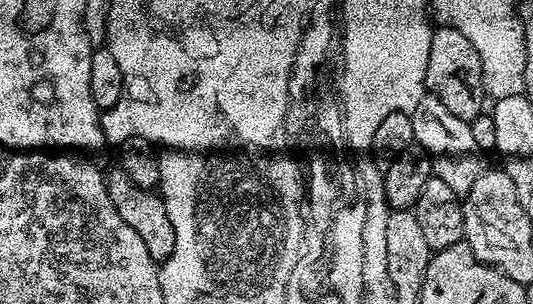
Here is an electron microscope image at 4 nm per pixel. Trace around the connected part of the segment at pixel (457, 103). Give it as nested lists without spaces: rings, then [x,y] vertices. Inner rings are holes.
[[[440,24],[431,34],[429,47],[429,67],[425,71],[426,88],[448,111],[453,111],[457,119],[470,123],[478,113],[484,112],[485,94],[483,92],[483,68],[477,55],[477,47],[461,35],[451,25]],[[439,28],[439,29],[438,29]]]

